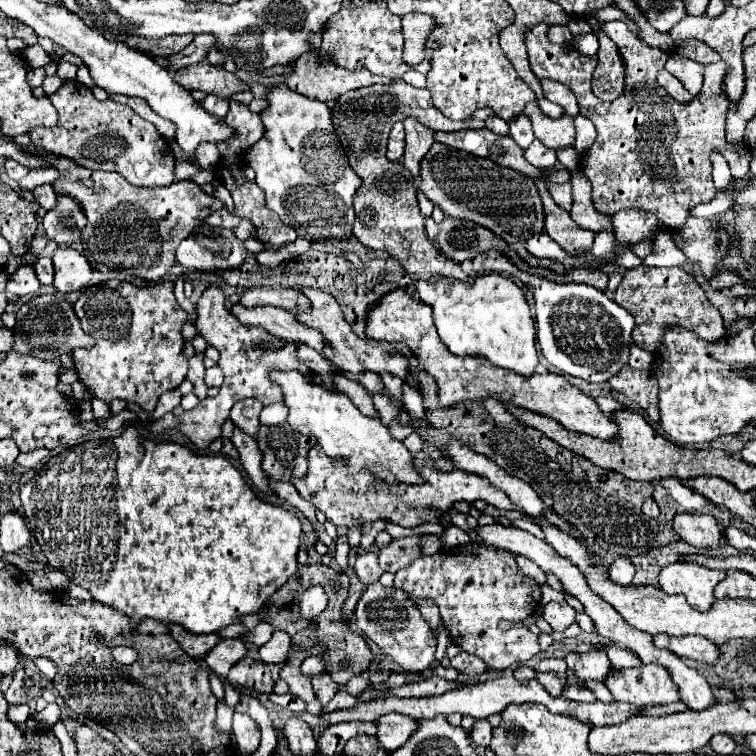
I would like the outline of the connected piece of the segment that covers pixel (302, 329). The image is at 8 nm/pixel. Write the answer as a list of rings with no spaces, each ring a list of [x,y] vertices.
[[[238,303],[238,305],[232,305],[230,311],[232,311],[232,315],[236,315],[236,319],[242,325],[264,327],[266,331],[270,331],[276,337],[300,341],[308,347],[314,347],[318,353],[322,353],[322,347],[324,347],[322,333],[318,329],[310,329],[310,327],[298,323],[294,313],[290,313],[286,309],[278,309],[278,307],[270,307],[270,305],[244,307]]]

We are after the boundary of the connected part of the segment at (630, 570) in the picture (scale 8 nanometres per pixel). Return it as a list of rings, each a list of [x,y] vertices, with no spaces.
[[[616,557],[614,563],[608,567],[608,575],[616,585],[630,585],[634,577],[634,565],[628,557]]]

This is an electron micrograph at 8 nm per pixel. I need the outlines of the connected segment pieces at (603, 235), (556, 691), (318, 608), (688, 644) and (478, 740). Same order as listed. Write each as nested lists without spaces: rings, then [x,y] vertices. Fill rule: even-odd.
[[[600,231],[594,237],[594,245],[592,245],[592,253],[598,257],[606,257],[614,247],[614,233],[612,231]]]
[[[538,673],[538,681],[544,685],[544,689],[552,695],[552,697],[560,697],[562,693],[562,683],[556,675],[552,673]]]
[[[316,585],[316,587],[308,587],[308,589],[302,593],[300,601],[298,601],[300,615],[302,615],[304,619],[318,617],[326,605],[328,605],[328,597],[326,597],[324,589],[320,589],[318,585]]]
[[[656,635],[654,645],[668,649],[680,657],[688,657],[700,663],[710,663],[716,665],[720,659],[720,649],[712,641],[704,637],[668,637],[668,635]]]
[[[478,719],[470,731],[470,737],[476,745],[480,747],[488,747],[490,737],[492,737],[492,725],[488,723],[488,719]]]

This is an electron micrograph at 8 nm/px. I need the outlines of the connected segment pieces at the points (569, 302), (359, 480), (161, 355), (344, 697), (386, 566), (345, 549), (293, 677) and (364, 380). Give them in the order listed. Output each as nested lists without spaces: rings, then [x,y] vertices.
[[[496,249],[480,253],[474,259],[474,269],[478,273],[502,273],[502,271],[512,273],[526,287],[532,287],[536,307],[536,327],[540,323],[538,329],[540,349],[544,357],[564,375],[602,383],[628,365],[628,345],[632,343],[634,317],[602,291],[590,285],[554,283],[546,277],[530,275],[518,269],[504,253]]]
[[[314,445],[314,449],[308,455],[308,461],[310,461],[308,477],[294,481],[294,487],[306,501],[310,501],[318,511],[322,511],[326,519],[336,527],[360,527],[368,521],[374,523],[378,519],[386,519],[402,527],[416,527],[420,523],[438,523],[442,515],[452,507],[452,503],[456,501],[474,503],[478,499],[486,501],[488,505],[494,505],[500,511],[522,513],[520,507],[516,507],[508,499],[508,495],[496,489],[486,477],[464,473],[460,469],[444,473],[432,467],[424,467],[420,469],[420,475],[426,479],[424,485],[402,485],[402,483],[386,485],[370,471],[348,475],[344,461],[332,461],[330,457],[324,455],[320,445]]]
[[[110,279],[88,287],[74,303],[74,311],[84,333],[94,337],[92,347],[74,351],[74,367],[80,381],[96,399],[106,403],[124,399],[152,413],[158,397],[164,391],[176,389],[186,379],[188,359],[182,353],[182,325],[194,323],[194,317],[176,303],[172,281],[136,287]]]
[[[338,691],[338,693],[334,695],[334,699],[332,699],[328,705],[322,707],[322,713],[332,713],[332,711],[336,711],[336,709],[350,709],[350,707],[354,707],[354,705],[356,705],[356,699],[354,699],[352,695],[348,695],[346,691]]]
[[[412,535],[412,537],[404,537],[404,539],[394,539],[388,547],[384,547],[380,551],[380,567],[384,571],[396,573],[402,567],[408,567],[418,555],[420,555],[420,537]]]
[[[338,537],[338,539],[336,539],[334,559],[336,559],[336,563],[340,565],[340,573],[346,573],[346,569],[348,569],[348,555],[350,555],[350,545],[348,545],[346,537]]]
[[[292,653],[286,661],[286,665],[280,671],[280,677],[286,679],[289,686],[289,692],[301,697],[306,703],[306,711],[311,714],[320,714],[321,705],[316,701],[316,696],[311,685],[310,677],[302,675],[300,665],[304,661],[304,653]]]
[[[364,373],[364,377],[360,377],[360,385],[370,393],[376,393],[382,389],[382,381],[380,377],[376,377],[376,373]]]

